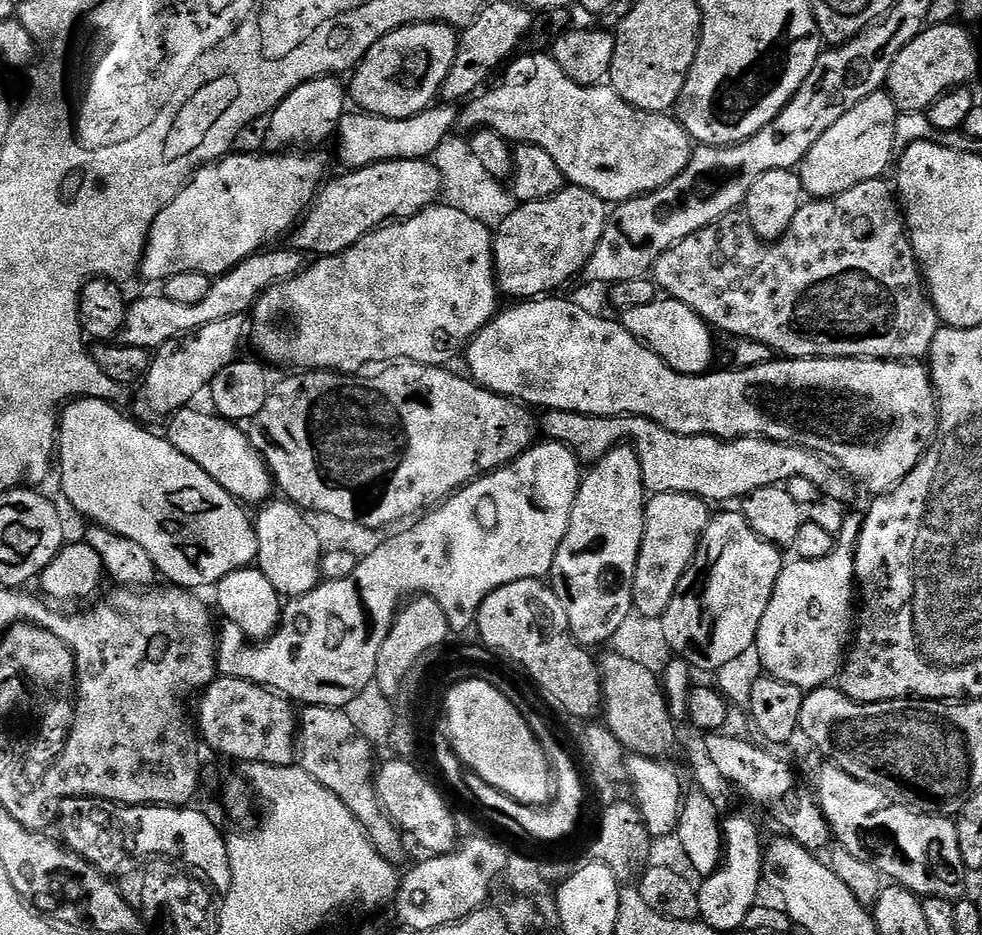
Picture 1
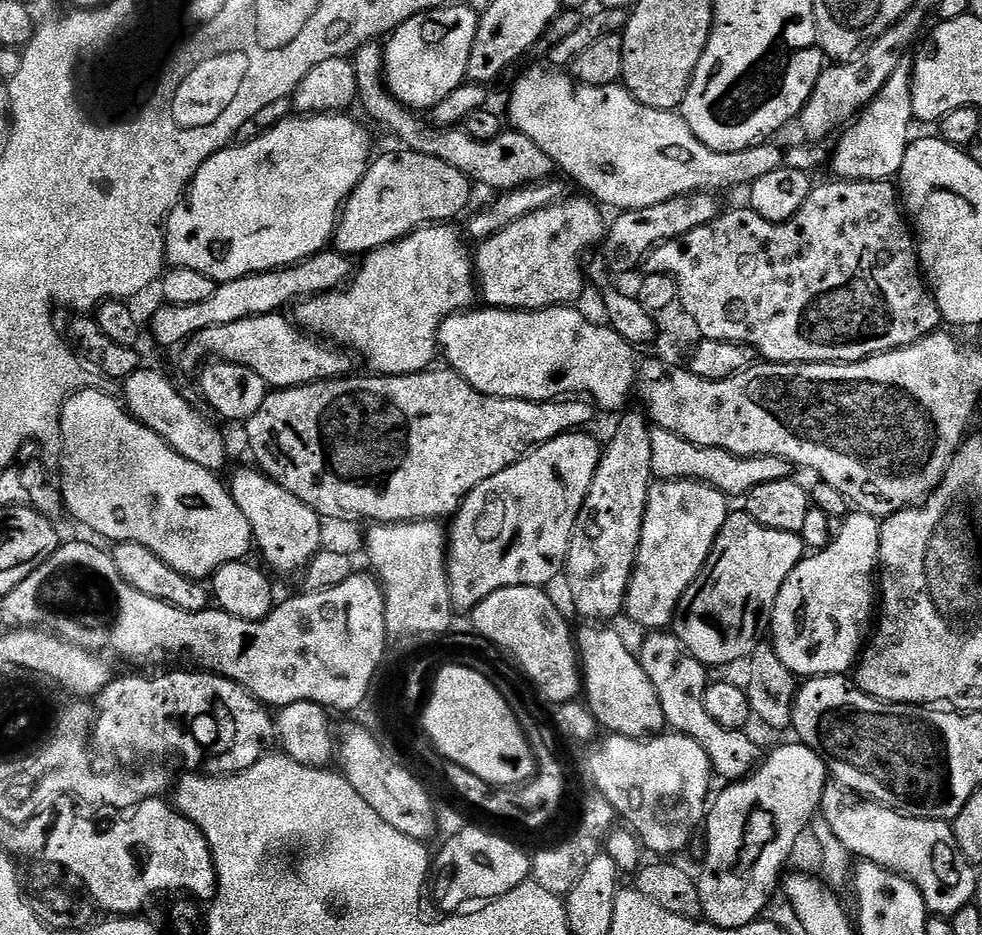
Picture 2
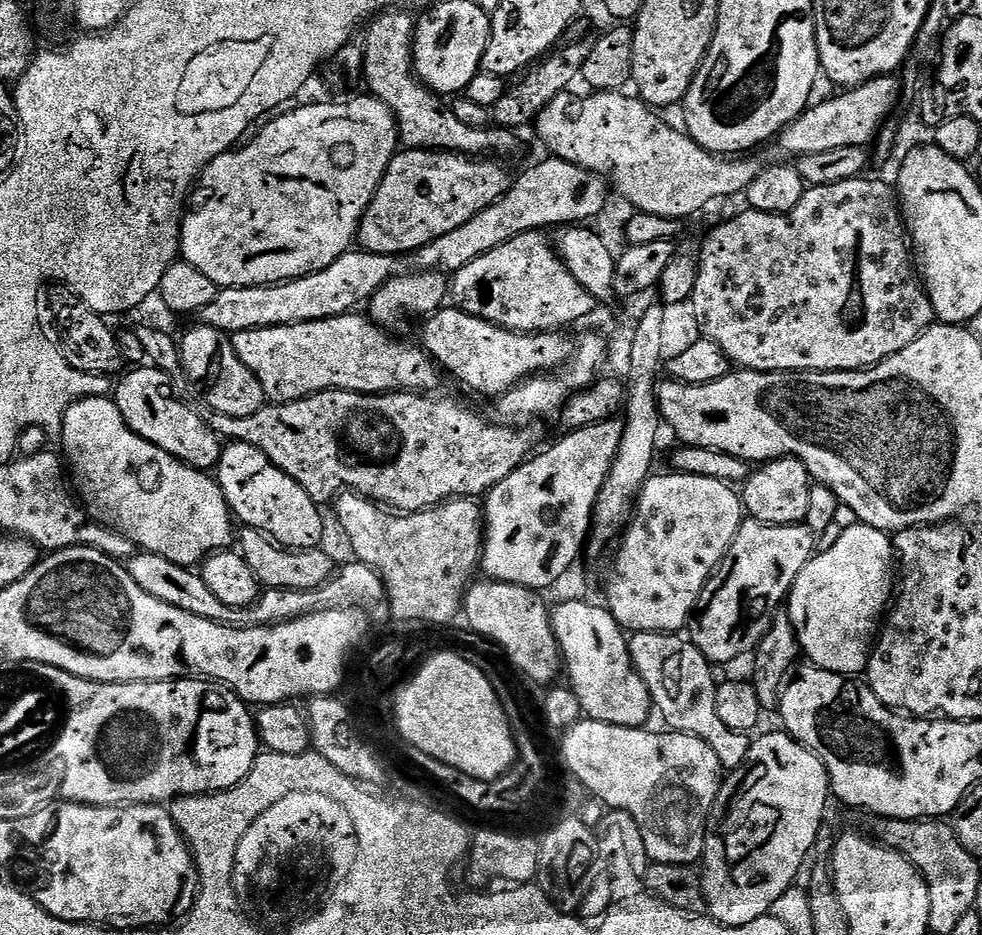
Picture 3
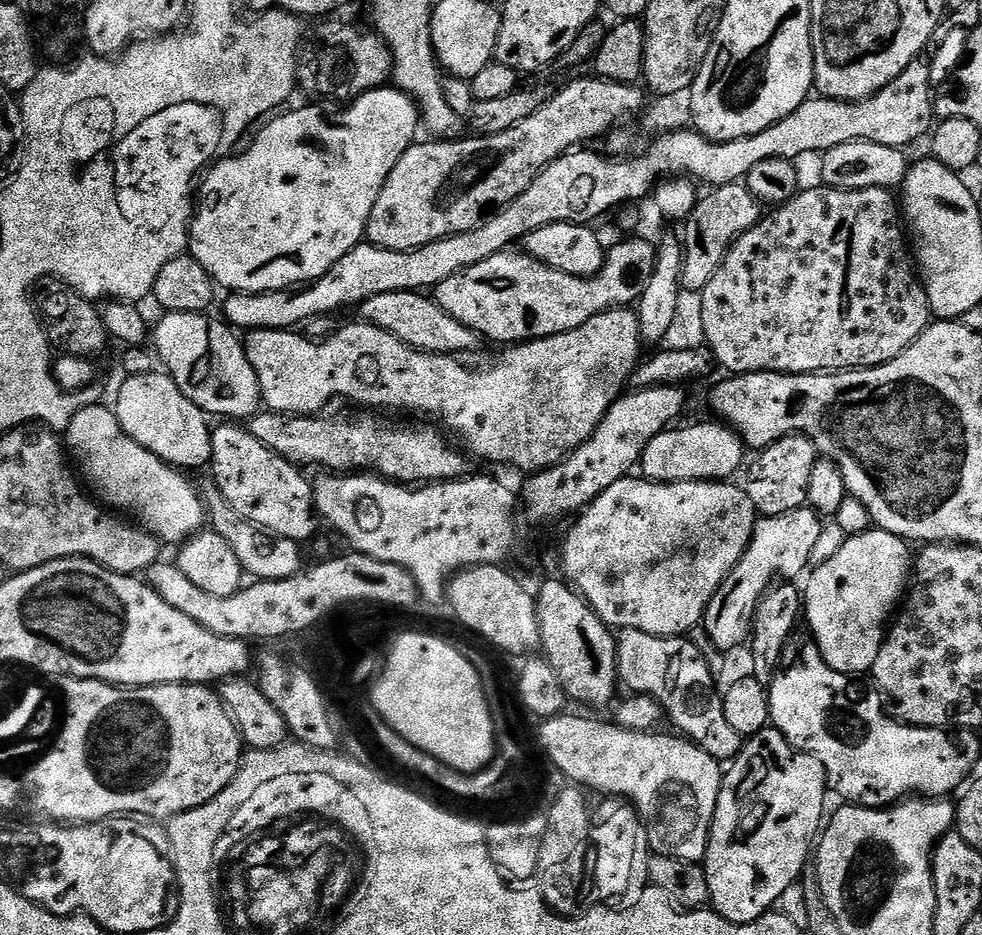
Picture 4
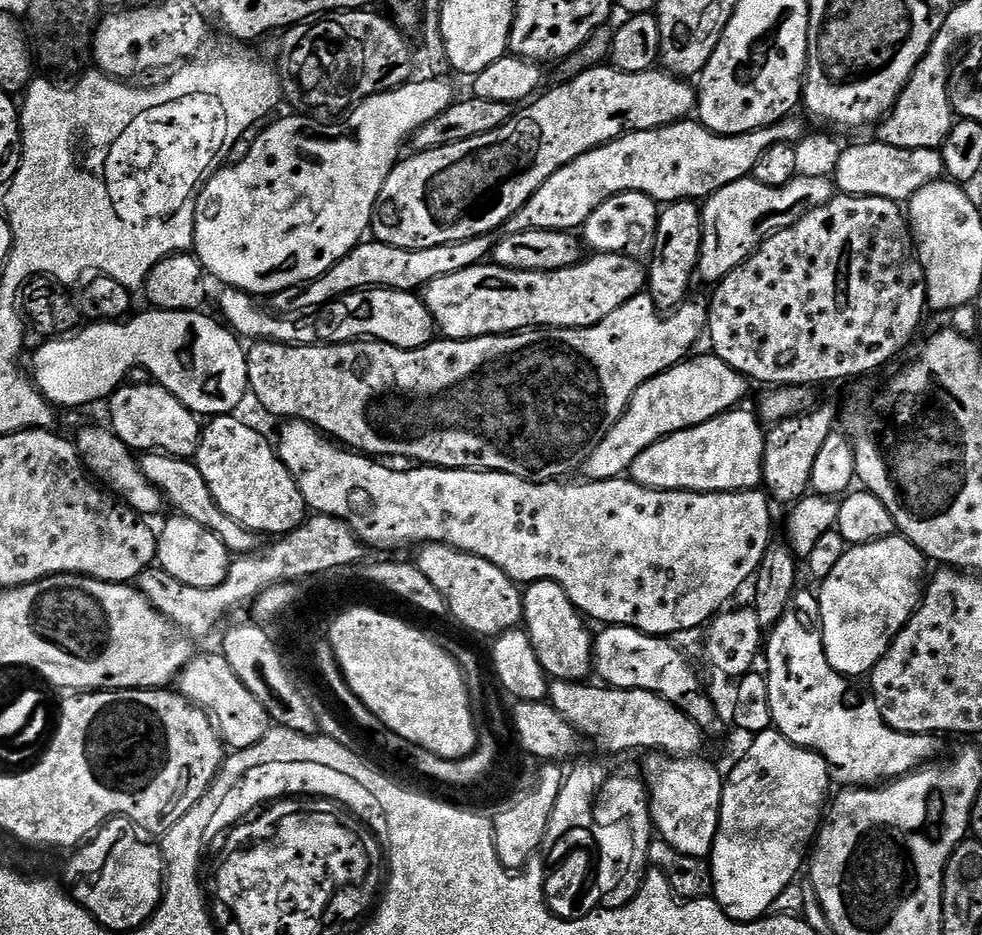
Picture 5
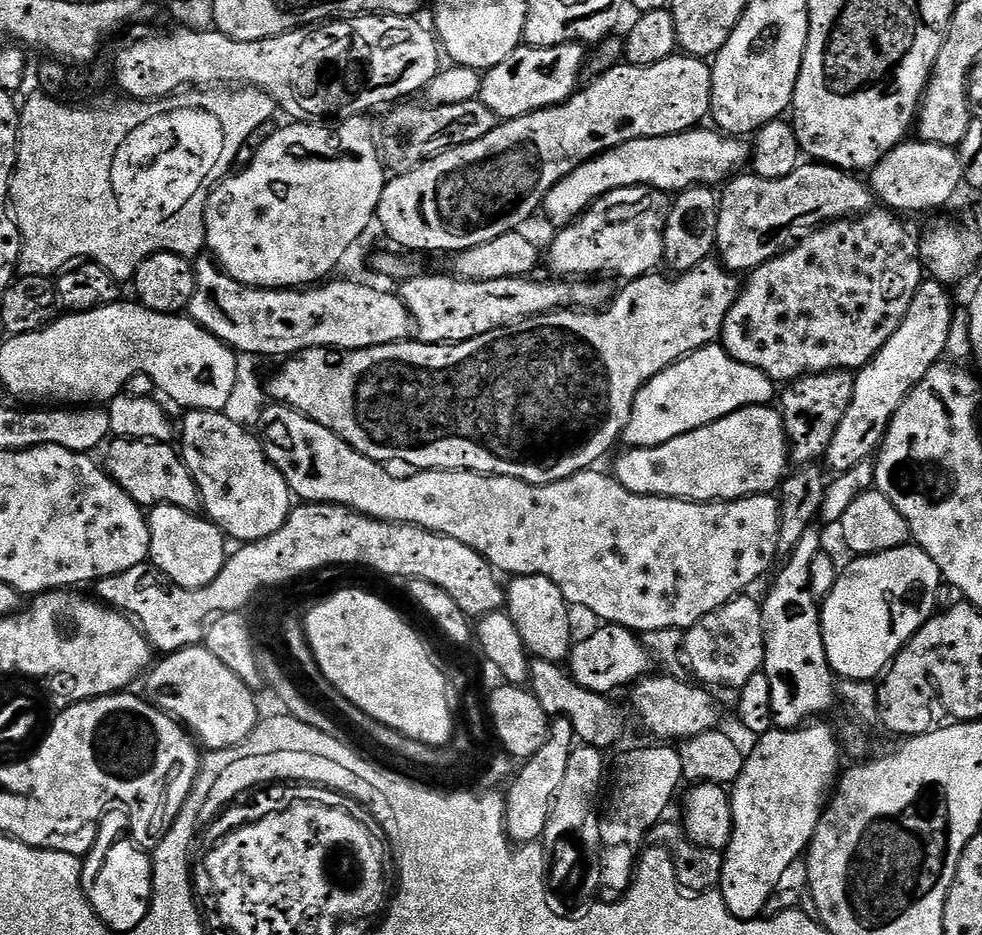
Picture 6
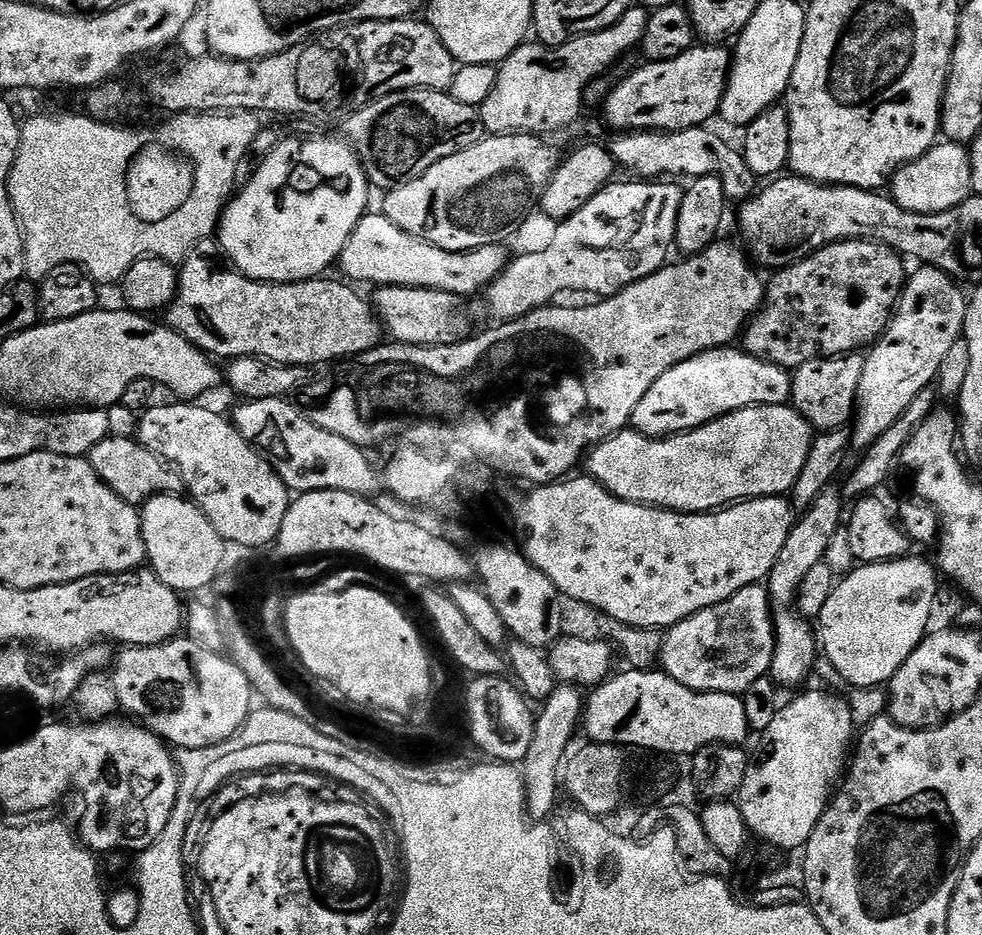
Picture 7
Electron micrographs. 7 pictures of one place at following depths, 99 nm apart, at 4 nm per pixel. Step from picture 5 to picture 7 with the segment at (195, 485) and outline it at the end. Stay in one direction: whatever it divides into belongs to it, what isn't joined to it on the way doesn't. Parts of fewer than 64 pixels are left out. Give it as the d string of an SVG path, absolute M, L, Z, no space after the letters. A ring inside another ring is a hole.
M109 435L92 448L86 459L94 466L98 478L102 478L118 498L137 506L143 506L155 496L174 496L185 491L180 473L136 438Z

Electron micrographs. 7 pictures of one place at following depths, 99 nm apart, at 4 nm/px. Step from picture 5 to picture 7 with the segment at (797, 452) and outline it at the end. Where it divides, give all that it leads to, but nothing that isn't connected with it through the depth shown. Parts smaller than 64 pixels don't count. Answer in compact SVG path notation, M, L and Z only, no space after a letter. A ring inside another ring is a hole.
M860 352L802 362L802 366L792 372L791 407L802 414L802 418L806 418L806 422L817 433L833 432L845 427L853 419L856 410L858 382L862 382L863 369L864 356Z

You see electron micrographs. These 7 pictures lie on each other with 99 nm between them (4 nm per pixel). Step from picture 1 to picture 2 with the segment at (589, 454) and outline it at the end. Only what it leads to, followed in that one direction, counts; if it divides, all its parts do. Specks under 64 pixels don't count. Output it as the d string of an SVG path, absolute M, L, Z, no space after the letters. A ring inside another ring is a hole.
M652 428L650 454L652 475L657 481L697 480L714 486L729 498L747 497L748 492L754 490L754 486L766 486L766 482L789 479L794 472L793 465L780 456L736 456L733 452L721 448L707 448L694 442L686 442L686 438L665 428Z

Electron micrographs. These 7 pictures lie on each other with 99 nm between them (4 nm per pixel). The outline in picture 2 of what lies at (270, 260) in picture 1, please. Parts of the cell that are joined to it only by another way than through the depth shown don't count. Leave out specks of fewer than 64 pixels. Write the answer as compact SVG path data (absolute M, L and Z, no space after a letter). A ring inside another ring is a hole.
M325 250L317 256L294 264L291 268L279 268L269 272L250 274L242 278L217 283L214 294L198 306L160 306L152 316L152 336L164 348L183 345L202 330L214 326L226 326L226 322L242 322L242 318L279 313L284 307L303 302L309 296L321 296L323 292L337 291L349 283L354 264L349 257L335 250Z

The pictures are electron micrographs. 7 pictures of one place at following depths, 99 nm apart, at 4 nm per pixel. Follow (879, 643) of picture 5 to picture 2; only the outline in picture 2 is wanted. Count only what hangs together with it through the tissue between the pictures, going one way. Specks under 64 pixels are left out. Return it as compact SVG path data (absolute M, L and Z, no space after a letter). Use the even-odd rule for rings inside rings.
M859 510L849 511L833 535L832 541L825 548L805 555L800 564L794 566L790 578L786 578L776 604L770 610L770 643L778 658L782 658L786 670L790 670L797 678L843 676L853 671L865 647L866 633L873 623L874 605L878 600L876 579L880 562L880 525L881 521L875 516Z

